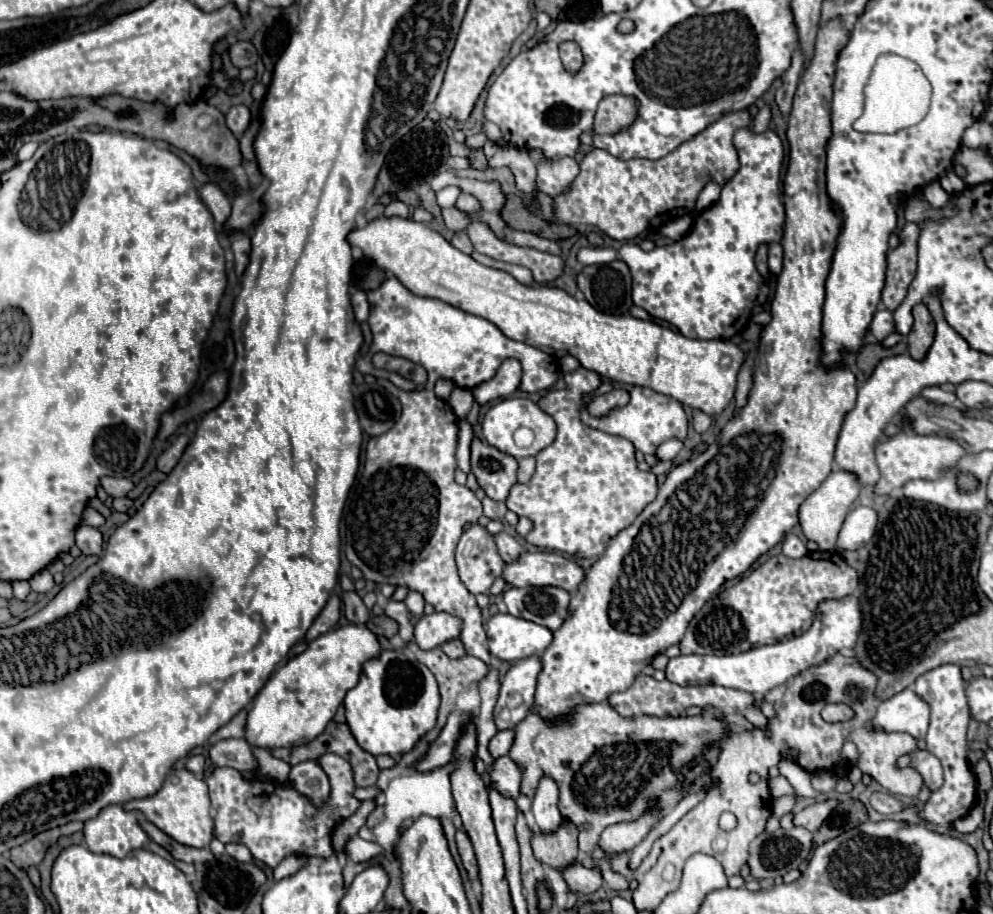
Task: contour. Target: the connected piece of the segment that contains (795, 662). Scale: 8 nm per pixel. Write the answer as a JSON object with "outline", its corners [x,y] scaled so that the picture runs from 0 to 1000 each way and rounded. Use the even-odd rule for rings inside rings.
{"outline":[[[852,653],[848,658],[830,658],[822,671],[820,684],[806,697],[790,704],[761,708],[743,717],[683,717],[671,728],[671,743],[681,749],[727,749],[745,754],[751,758],[771,760],[783,749],[790,749],[796,741],[814,732],[816,728],[830,725],[840,714],[850,714],[860,710],[864,690],[868,684],[868,671],[862,653]]]}

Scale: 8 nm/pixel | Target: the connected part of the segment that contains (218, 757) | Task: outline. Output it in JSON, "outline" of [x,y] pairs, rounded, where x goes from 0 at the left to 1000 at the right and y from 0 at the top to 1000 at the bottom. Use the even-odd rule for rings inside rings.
{"outline":[[[224,809],[211,817],[211,833],[216,837],[236,839],[244,846],[256,841],[254,819],[246,809]]]}

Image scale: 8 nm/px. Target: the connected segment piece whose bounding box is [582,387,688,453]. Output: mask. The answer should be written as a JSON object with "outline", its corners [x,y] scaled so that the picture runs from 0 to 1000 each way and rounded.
{"outline":[[[638,423],[634,430],[634,441],[630,445],[618,447],[612,456],[586,456],[588,465],[614,474],[614,476],[622,476],[628,478],[632,482],[638,485],[638,489],[647,496],[661,496],[663,487],[667,487],[669,482],[673,482],[675,478],[683,478],[683,480],[691,480],[691,472],[693,472],[693,456],[691,450],[687,445],[685,439],[673,434],[673,432],[665,432],[653,423]]]}

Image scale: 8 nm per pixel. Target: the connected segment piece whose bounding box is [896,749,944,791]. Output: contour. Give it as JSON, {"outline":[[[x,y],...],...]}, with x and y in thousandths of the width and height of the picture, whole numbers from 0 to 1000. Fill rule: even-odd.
{"outline":[[[920,819],[920,822],[904,828],[902,839],[912,839],[912,837],[922,841],[928,848],[928,854],[937,865],[943,865],[951,854],[947,833],[933,819]]]}

